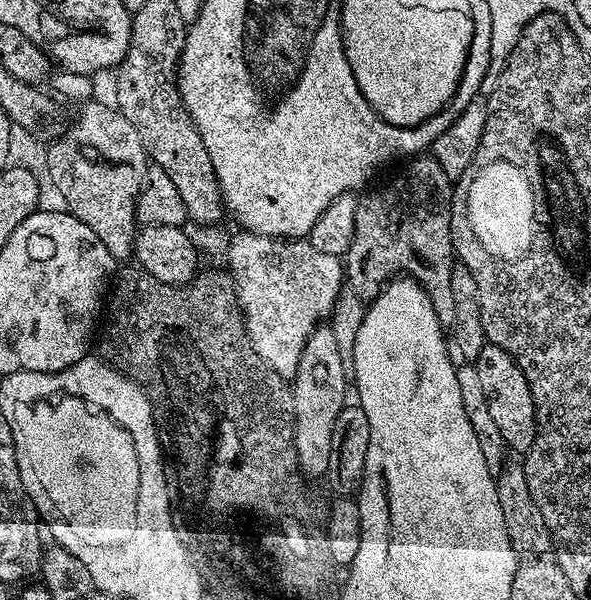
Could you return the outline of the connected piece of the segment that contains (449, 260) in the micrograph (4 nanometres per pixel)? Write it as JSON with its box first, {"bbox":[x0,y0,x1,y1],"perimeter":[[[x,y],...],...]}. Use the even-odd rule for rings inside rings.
{"bbox":[342,156,456,328],"perimeter":[[[431,156],[413,157],[405,166],[408,167],[393,182],[377,190],[369,189],[365,198],[357,201],[354,240],[342,258],[346,286],[367,304],[397,276],[407,276],[430,296],[441,327],[450,328],[456,323],[450,285],[454,265],[450,228],[454,182]]]}

